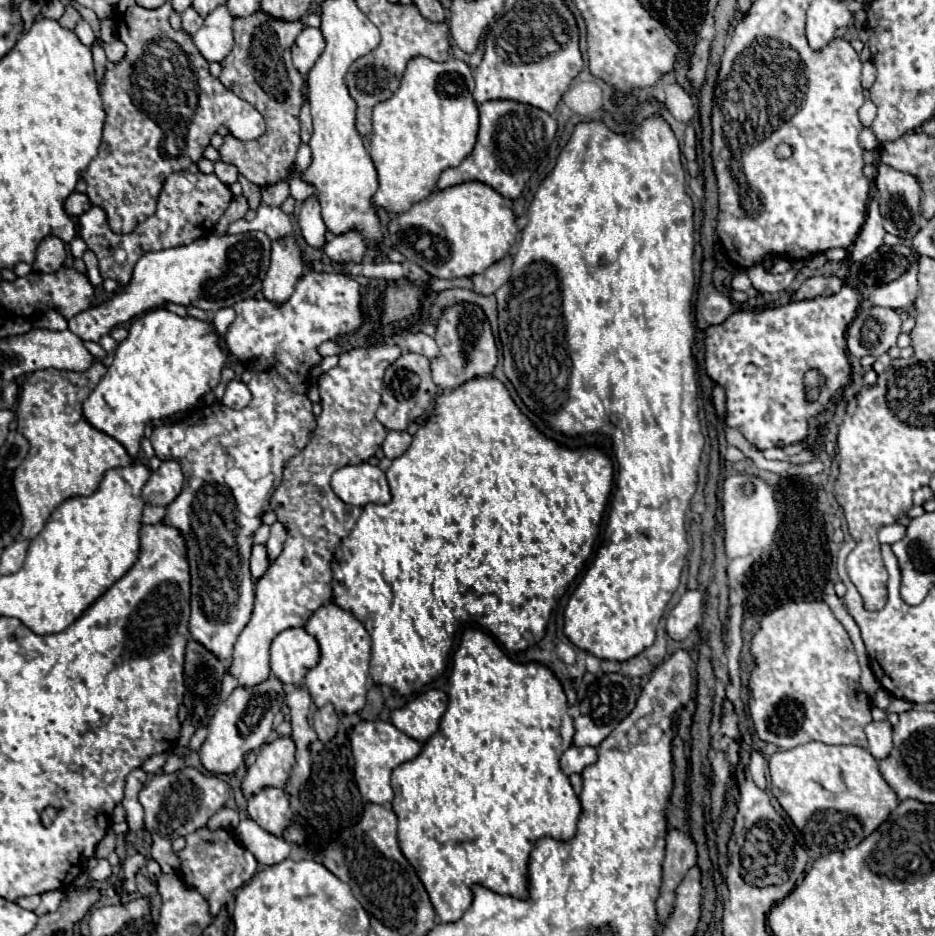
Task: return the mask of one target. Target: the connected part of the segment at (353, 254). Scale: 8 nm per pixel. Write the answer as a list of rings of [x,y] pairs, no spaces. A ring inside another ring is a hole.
[[[358,231],[338,235],[324,245],[324,253],[334,263],[360,263],[366,255],[366,249],[366,241]]]

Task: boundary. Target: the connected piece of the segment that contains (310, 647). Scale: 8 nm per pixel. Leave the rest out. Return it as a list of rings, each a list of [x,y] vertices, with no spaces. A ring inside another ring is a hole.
[[[304,627],[284,629],[272,641],[270,667],[282,683],[300,683],[306,673],[318,665],[320,647]]]

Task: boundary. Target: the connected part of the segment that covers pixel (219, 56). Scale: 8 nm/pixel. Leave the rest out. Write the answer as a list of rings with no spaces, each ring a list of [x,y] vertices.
[[[218,5],[206,19],[204,25],[192,35],[194,45],[206,61],[222,61],[234,45],[232,37],[232,15],[226,5]]]

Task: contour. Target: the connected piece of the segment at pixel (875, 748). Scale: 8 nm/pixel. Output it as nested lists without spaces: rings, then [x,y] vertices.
[[[872,721],[864,727],[864,733],[868,737],[868,749],[876,759],[892,751],[892,726],[888,721]]]

